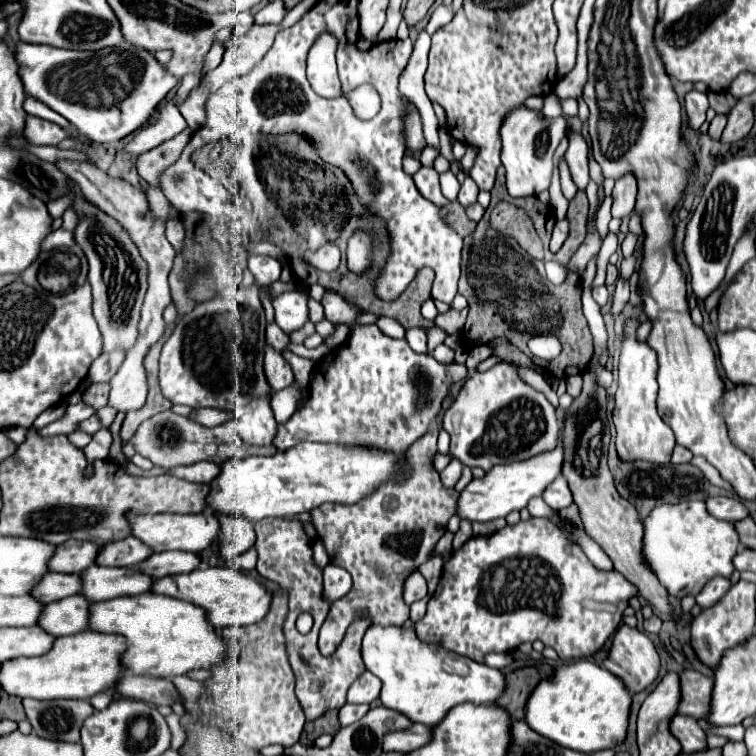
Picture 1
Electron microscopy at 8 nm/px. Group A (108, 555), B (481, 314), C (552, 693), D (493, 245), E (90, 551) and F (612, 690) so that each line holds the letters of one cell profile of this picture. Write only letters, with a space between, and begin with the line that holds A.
A
B D
C F
E

